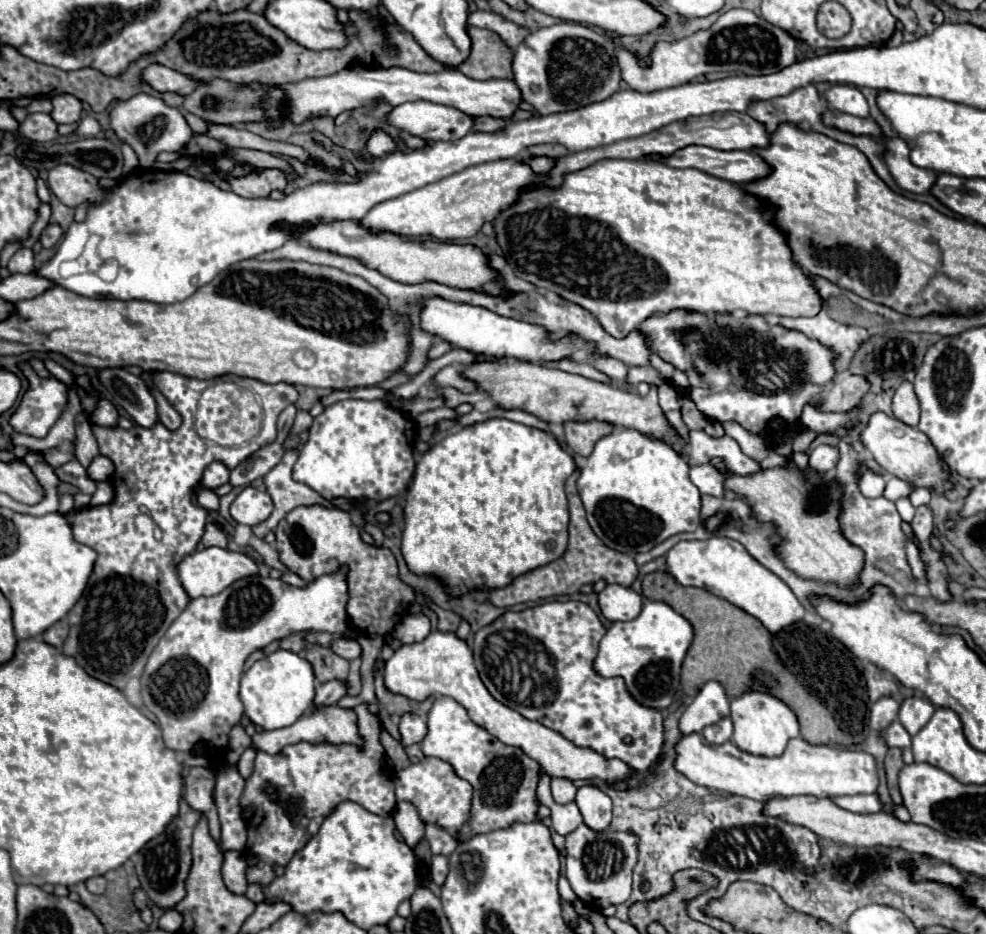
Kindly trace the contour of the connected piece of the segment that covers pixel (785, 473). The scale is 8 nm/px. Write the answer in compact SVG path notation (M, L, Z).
M712 458L712 466L720 472L726 474L724 478L724 488L738 494L740 498L744 498L750 504L752 516L756 518L756 522L766 522L774 526L774 532L782 538L780 544L774 548L774 552L778 554L778 558L784 562L784 566L788 570L792 570L796 576L806 578L806 580L816 580L816 582L824 582L824 584L836 584L840 588L846 586L856 586L860 582L860 572L864 566L864 552L854 546L852 542L848 542L840 530L840 514L842 514L842 486L838 482L824 482L824 474L812 470L810 466L802 472L798 470L798 466L788 460L786 466L776 466L776 468L768 468L768 470L758 470L754 474L728 474L728 468L724 464L722 458Z

